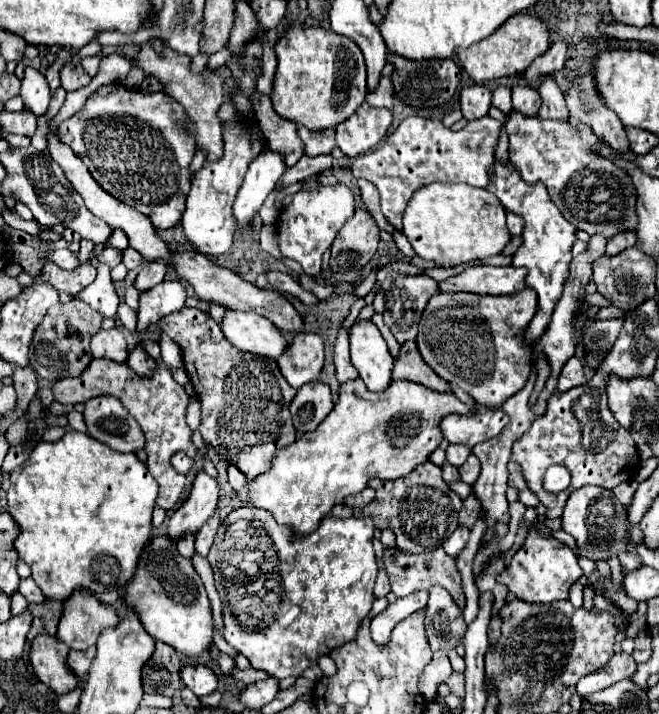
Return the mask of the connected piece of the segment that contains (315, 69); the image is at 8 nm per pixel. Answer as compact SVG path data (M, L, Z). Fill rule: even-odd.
M293 24L277 42L277 72L271 102L281 118L309 130L325 130L345 122L367 96L367 74L357 44L331 28Z

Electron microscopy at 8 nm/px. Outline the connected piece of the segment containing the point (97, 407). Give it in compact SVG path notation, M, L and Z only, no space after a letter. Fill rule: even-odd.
M115 396L91 398L85 402L83 416L89 436L101 440L117 452L135 452L145 444L135 418Z

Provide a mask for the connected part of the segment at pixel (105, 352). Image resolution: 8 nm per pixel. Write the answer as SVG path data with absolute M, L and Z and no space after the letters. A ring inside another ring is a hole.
M119 328L99 330L91 338L91 354L93 358L107 358L113 362L125 362L129 356L127 340Z

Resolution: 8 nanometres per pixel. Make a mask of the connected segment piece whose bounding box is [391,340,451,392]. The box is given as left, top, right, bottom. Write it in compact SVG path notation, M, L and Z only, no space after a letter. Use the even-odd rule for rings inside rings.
M407 340L405 344L401 344L399 348L399 356L395 358L395 364L393 364L393 378L405 378L405 380L411 380L411 382L417 382L417 384L423 384L431 390L437 390L437 392L451 392L447 382L443 378L439 378L421 358L419 350L417 350L417 344L413 340Z

